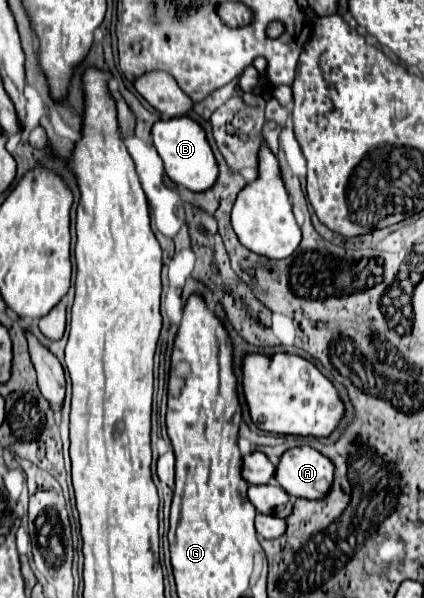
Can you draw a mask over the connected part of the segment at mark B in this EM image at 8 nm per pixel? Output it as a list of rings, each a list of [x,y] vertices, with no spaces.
[[[179,116],[179,118],[157,120],[151,128],[151,138],[165,164],[165,174],[177,186],[189,188],[193,192],[203,192],[213,184],[213,180],[217,180],[217,162],[205,138],[205,130],[191,118]]]

